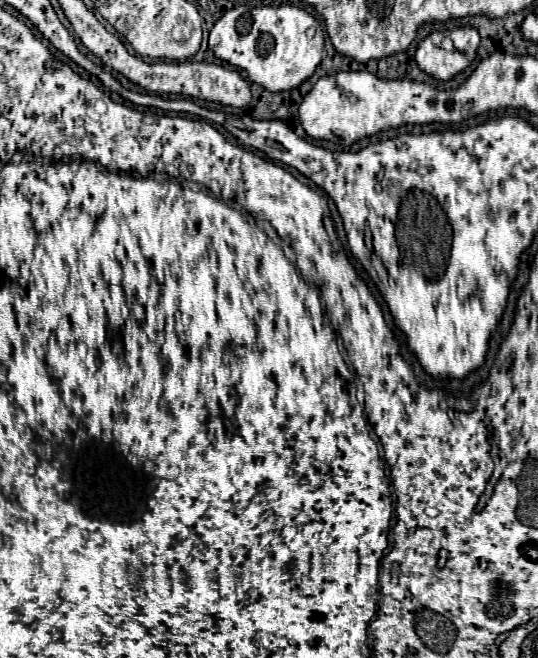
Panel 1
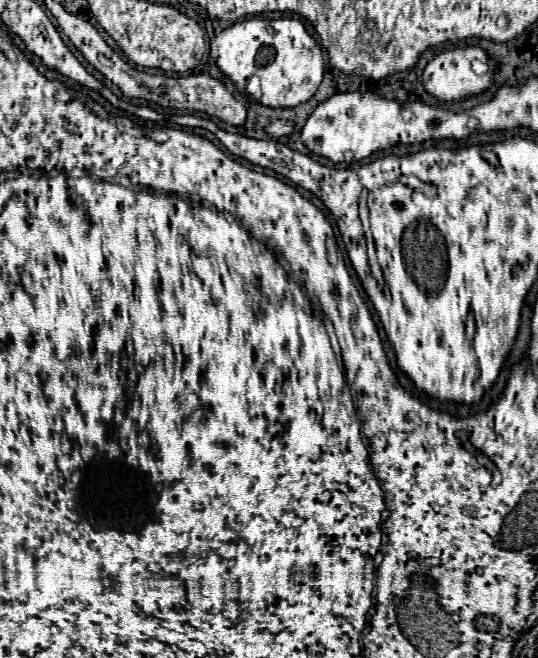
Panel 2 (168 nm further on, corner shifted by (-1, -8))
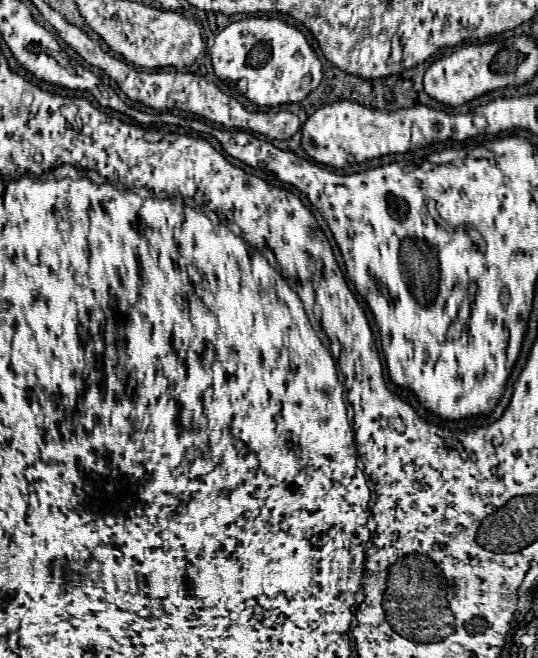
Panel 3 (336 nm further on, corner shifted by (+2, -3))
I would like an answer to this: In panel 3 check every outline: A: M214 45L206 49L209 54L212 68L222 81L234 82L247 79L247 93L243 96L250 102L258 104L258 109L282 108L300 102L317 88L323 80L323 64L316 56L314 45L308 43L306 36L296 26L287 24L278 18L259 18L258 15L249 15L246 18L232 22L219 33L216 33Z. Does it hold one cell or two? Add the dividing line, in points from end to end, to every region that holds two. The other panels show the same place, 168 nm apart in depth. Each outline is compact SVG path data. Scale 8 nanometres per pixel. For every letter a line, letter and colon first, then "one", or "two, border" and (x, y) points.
A: one

